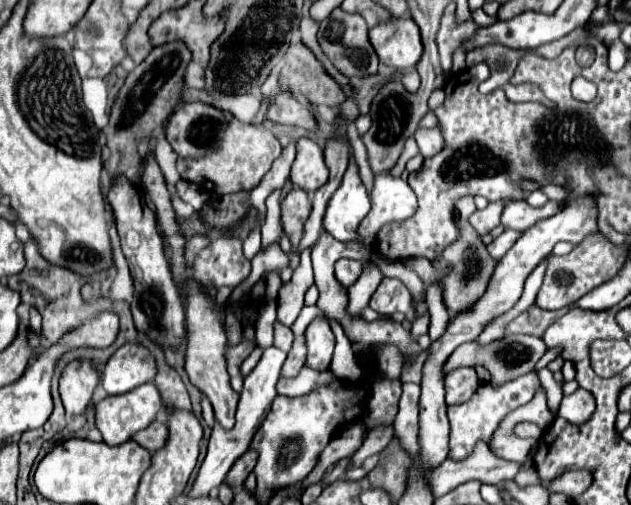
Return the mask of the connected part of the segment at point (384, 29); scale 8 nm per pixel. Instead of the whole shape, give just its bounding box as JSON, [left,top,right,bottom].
[369,17,423,71]

